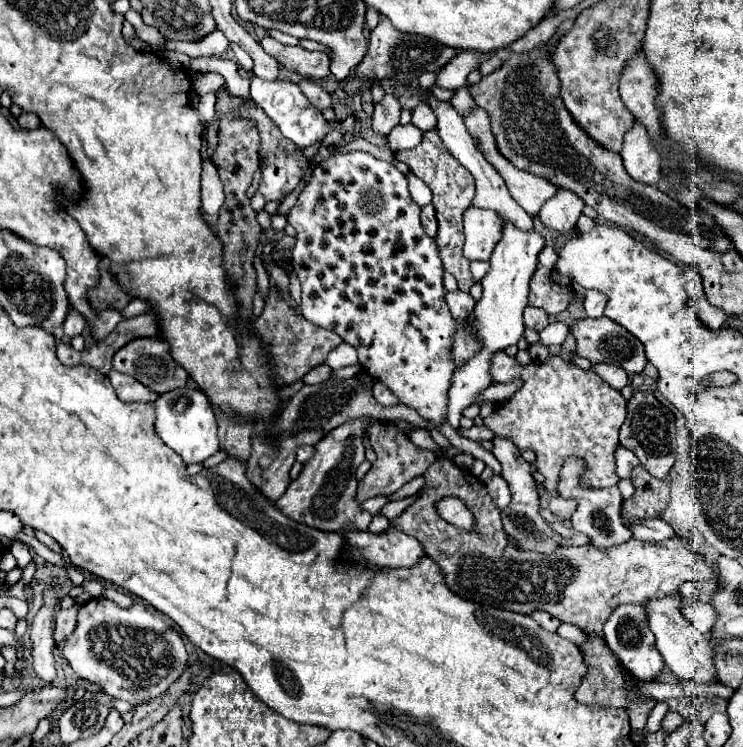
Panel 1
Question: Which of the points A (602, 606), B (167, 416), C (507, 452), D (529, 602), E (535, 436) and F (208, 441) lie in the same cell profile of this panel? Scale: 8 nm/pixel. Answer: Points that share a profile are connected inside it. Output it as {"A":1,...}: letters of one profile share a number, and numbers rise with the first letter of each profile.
{"A":1,"B":2,"C":3,"D":1,"E":4,"F":2}

